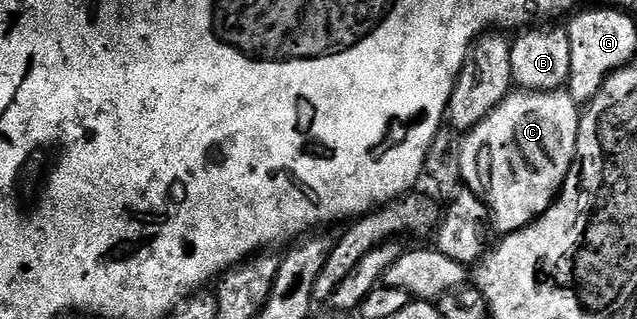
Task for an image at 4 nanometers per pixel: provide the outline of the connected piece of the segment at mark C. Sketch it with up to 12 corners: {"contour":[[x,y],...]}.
{"contour":[[511,91],[465,133],[465,187],[499,233],[554,204],[574,165],[569,91]]}

